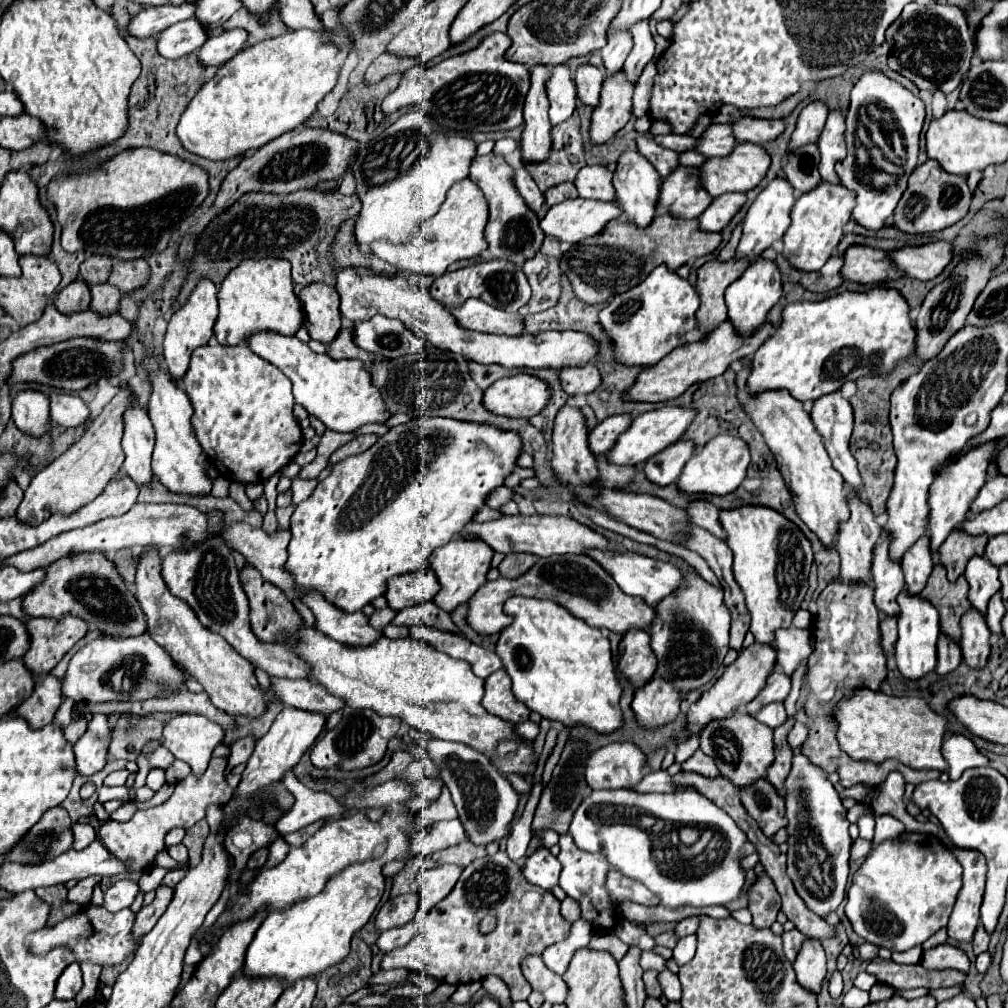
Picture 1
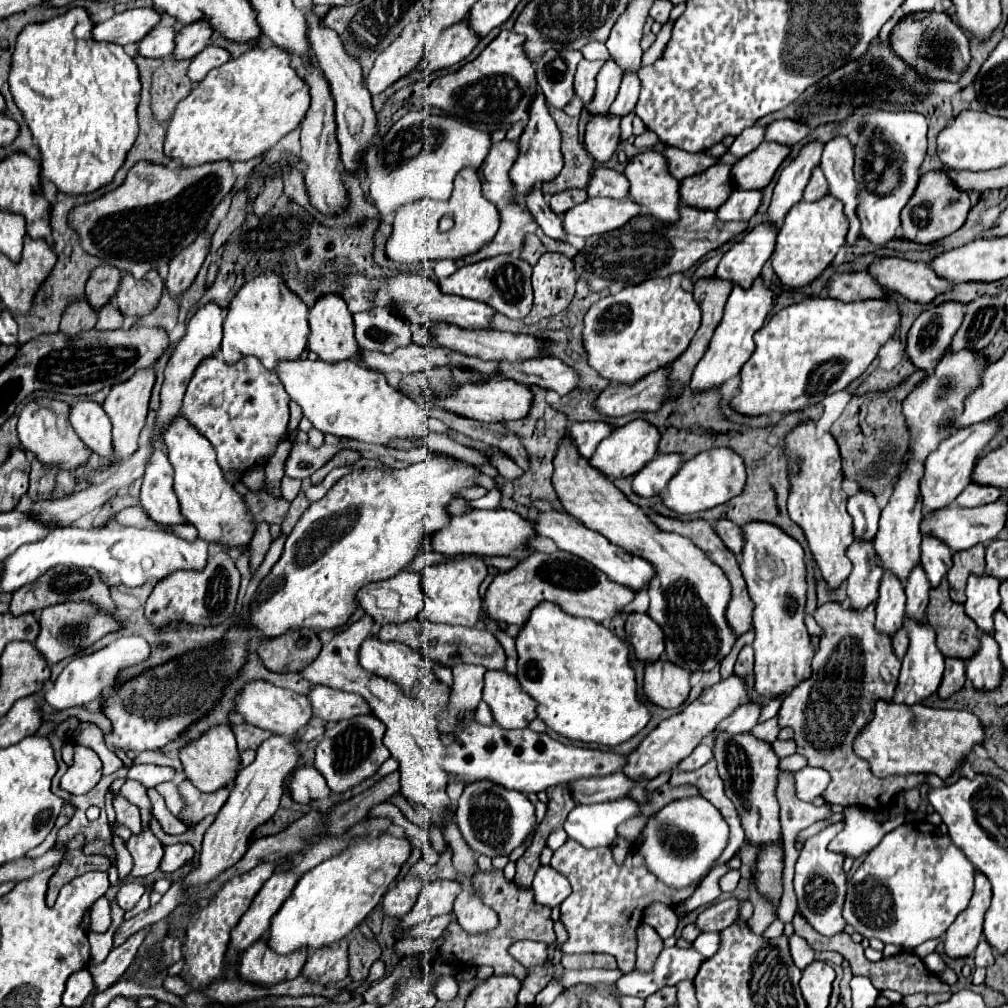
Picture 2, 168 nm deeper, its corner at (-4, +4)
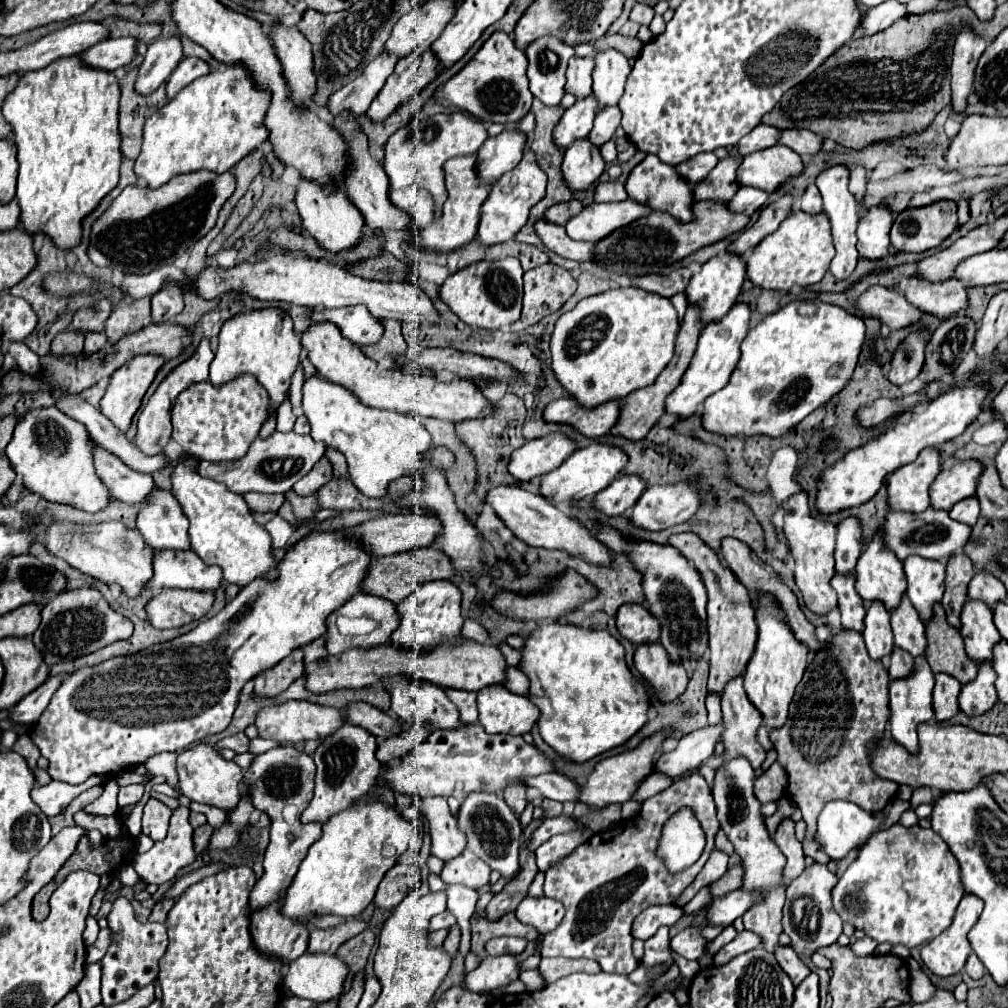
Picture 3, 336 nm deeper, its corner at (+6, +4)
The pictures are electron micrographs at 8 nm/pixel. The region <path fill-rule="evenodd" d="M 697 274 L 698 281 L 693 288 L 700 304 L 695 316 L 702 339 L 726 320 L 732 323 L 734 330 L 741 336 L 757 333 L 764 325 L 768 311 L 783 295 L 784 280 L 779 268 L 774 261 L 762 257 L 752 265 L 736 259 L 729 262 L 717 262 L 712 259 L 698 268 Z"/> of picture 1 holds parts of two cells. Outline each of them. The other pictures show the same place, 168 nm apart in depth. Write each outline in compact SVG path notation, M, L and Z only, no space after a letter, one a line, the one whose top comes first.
M760 257L755 264L749 265L742 276L732 282L725 293L728 321L734 326L734 330L740 334L752 335L764 325L768 311L778 303L783 295L784 280L774 261Z
M712 259L698 268L698 281L693 288L700 299L695 316L697 328L702 332L702 339L728 319L725 304L726 288L738 280L748 266L748 262L736 259L729 262L717 262Z

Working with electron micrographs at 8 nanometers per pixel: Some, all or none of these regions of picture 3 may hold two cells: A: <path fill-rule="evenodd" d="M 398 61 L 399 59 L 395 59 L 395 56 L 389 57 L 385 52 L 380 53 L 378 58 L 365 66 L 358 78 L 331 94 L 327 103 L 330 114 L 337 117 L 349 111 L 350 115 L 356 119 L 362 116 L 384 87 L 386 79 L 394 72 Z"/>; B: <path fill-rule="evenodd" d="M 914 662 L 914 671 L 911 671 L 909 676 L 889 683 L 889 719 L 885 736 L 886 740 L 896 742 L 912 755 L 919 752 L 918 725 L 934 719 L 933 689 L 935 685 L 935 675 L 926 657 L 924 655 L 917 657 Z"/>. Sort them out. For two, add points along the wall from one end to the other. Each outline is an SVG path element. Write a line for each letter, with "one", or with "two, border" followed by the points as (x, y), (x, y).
A: one
B: one

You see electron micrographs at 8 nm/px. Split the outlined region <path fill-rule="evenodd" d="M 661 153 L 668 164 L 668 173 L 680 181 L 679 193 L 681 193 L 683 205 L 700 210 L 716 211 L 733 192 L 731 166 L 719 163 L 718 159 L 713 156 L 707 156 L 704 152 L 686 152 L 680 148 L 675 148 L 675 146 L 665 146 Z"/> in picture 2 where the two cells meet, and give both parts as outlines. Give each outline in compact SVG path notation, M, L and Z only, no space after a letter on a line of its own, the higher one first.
M665 146L661 153L668 164L668 173L679 181L719 163L718 159L707 156L704 152L686 152L675 146Z
M717 163L680 181L681 203L700 210L718 210L733 192L731 166Z

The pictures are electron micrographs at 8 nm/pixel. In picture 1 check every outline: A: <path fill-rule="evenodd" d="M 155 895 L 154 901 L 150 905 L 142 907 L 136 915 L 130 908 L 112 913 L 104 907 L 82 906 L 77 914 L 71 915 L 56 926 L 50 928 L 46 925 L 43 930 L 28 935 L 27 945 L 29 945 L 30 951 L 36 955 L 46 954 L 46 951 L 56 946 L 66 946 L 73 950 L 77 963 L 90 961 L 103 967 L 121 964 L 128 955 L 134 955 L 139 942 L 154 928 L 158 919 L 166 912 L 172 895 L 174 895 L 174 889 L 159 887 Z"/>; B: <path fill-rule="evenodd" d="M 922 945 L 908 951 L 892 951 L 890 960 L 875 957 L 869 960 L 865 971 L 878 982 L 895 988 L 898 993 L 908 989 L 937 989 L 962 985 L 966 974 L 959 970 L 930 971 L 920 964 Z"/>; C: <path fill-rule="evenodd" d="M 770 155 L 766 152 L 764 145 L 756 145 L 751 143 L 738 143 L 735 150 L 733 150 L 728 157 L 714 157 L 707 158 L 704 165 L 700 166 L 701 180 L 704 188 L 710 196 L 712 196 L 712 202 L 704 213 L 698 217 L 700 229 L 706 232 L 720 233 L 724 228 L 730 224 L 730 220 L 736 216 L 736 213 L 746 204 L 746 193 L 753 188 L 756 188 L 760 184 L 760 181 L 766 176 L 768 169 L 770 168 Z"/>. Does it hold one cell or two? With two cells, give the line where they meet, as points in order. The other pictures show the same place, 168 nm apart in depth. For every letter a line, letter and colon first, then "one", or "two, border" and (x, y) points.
A: two, border (135, 915), (131, 925), (131, 935), (138, 943)
B: two, border (890, 959), (900, 963), (918, 963)
C: two, border (744, 193), (731, 191), (722, 193), (713, 199)

